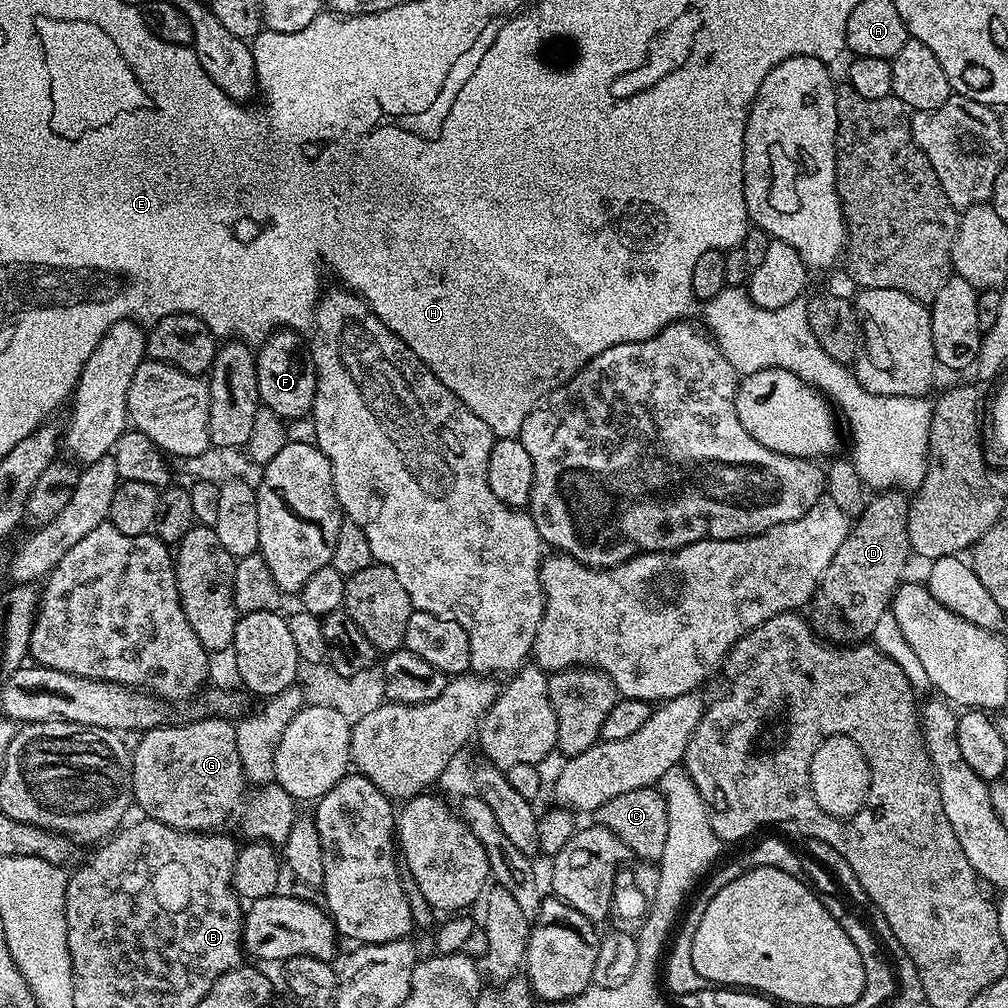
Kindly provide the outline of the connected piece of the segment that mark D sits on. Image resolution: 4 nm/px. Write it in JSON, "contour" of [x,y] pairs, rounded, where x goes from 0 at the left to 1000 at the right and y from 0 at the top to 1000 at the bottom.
{"contour":[[[877,486],[866,492],[869,493],[866,496],[864,493],[858,499],[856,510],[848,513],[847,519],[842,523],[839,538],[831,542],[831,550],[827,550],[827,558],[819,562],[819,569],[815,569],[815,577],[804,596],[804,604],[806,603],[804,618],[810,630],[834,641],[864,636],[871,615],[882,610],[885,593],[895,578],[893,570],[901,560],[901,554],[903,555],[900,534],[902,493],[893,486]]]}

